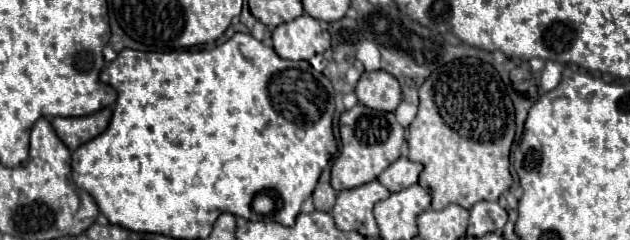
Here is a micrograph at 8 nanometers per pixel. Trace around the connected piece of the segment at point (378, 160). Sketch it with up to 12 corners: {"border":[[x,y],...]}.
{"border":[[357,104],[341,114],[337,192],[375,180],[399,158],[395,114]]}

